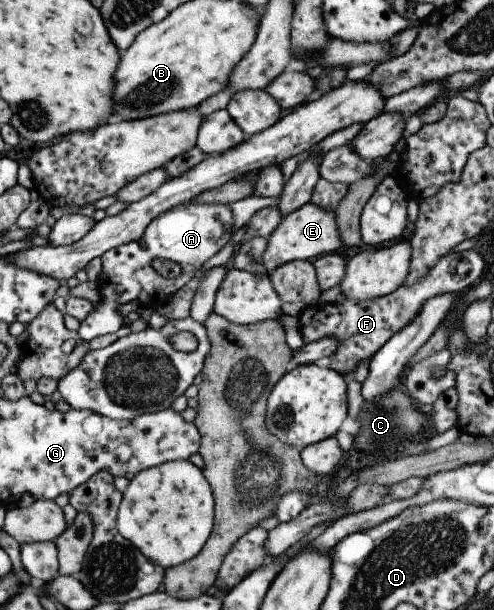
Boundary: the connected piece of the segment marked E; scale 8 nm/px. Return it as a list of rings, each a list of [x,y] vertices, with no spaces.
[[[307,202],[281,219],[277,227],[266,238],[262,265],[265,266],[267,275],[284,263],[293,260],[307,260],[331,252],[338,253],[343,249],[334,213],[333,210],[324,210],[321,206]]]

